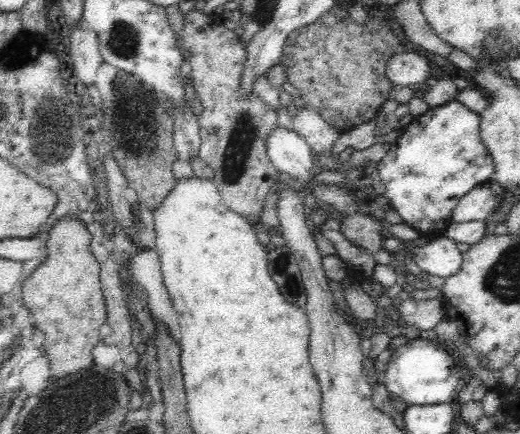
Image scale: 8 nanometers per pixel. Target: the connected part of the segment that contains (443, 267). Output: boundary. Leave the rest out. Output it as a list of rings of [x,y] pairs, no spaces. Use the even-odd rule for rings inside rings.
[[[441,236],[434,241],[428,241],[423,246],[415,246],[409,257],[427,275],[446,279],[457,272],[461,266],[462,252],[455,244],[453,240]]]

